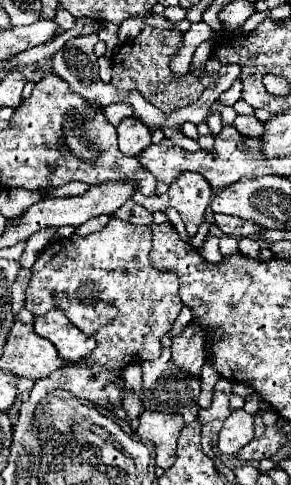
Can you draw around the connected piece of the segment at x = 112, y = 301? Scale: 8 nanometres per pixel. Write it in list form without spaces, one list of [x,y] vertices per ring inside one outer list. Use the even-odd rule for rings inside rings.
[[[111,217],[101,231],[91,233],[87,237],[71,235],[65,239],[51,241],[37,257],[27,287],[25,307],[33,315],[45,315],[51,309],[61,309],[75,327],[79,327],[83,333],[97,341],[97,347],[75,365],[101,365],[103,369],[115,375],[115,379],[111,379],[105,385],[107,399],[115,407],[123,405],[121,371],[131,363],[145,363],[157,359],[161,351],[161,337],[169,333],[173,321],[181,313],[181,299],[177,297],[177,277],[173,277],[173,273],[157,273],[155,269],[149,269],[149,245],[151,229],[147,225],[133,225],[117,217]]]

